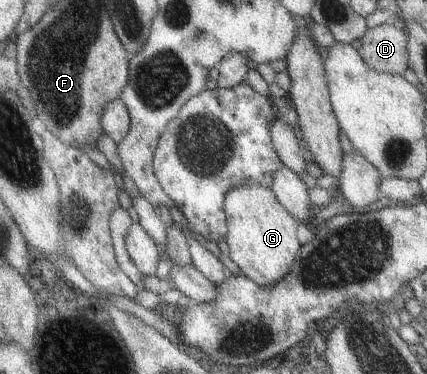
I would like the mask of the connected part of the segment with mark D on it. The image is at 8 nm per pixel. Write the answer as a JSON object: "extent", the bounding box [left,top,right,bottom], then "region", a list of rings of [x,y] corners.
{"extent":[361,23,410,75],"region":[[[392,23],[370,28],[363,37],[361,54],[378,72],[403,75],[410,67],[407,32]]]}

